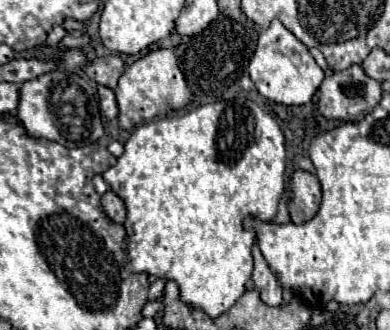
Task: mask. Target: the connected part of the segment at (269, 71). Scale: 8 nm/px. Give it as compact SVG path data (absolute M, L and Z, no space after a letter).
M277 19L269 25L267 31L259 35L257 49L247 67L249 77L253 79L257 91L275 103L285 105L305 105L313 99L321 81L325 79L323 69L315 63L307 47Z

